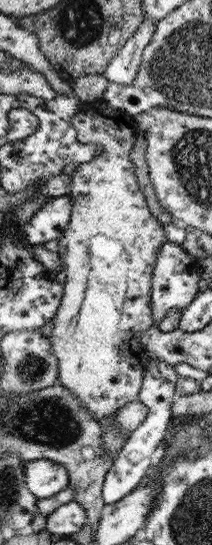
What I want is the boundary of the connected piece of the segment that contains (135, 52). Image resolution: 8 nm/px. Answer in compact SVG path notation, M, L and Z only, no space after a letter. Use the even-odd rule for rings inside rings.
M144 19L138 30L123 47L119 48L119 53L115 54L110 65L106 67L104 74L109 83L115 82L121 85L133 83L139 72L143 50L151 42L155 31L156 23Z

